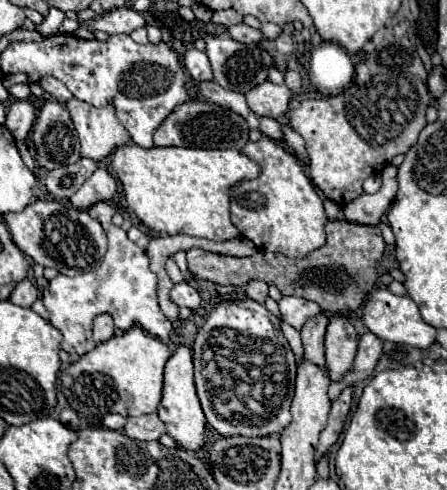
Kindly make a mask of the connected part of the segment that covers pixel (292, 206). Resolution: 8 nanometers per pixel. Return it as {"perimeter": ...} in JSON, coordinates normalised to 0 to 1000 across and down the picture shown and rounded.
{"perimeter":[[[588,276],[575,292],[557,288],[539,304],[539,312],[584,337],[584,357],[575,365],[539,369],[517,394],[517,451],[535,467],[539,484],[566,492],[570,504],[584,512],[633,516],[647,529],[673,529],[673,524],[691,520],[700,508],[718,504],[727,496],[723,463],[732,455],[732,439],[723,427],[723,406],[709,398],[709,390],[696,378],[696,369],[691,369],[682,345],[673,341],[669,324],[655,312],[647,312],[629,292],[602,284],[597,276]]]}

